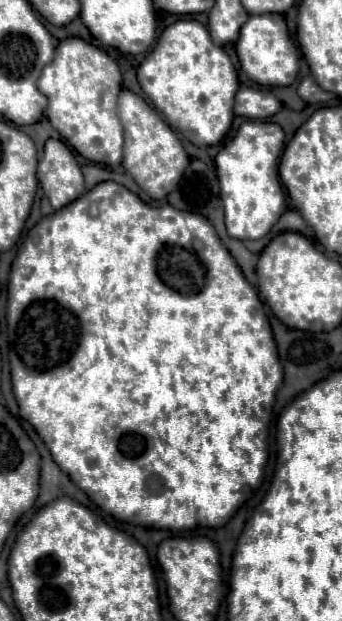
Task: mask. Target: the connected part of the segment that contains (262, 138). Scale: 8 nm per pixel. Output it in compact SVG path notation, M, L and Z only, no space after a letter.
M245 121L237 135L217 153L217 179L225 209L225 227L235 239L265 237L285 209L285 195L277 181L277 157L283 151L283 129L277 123Z

